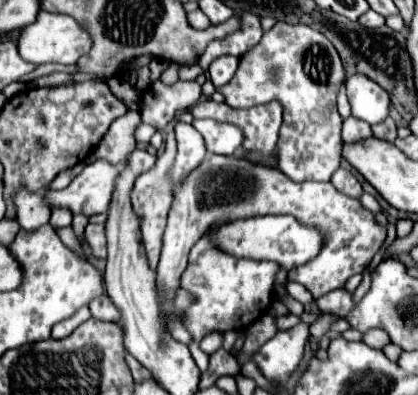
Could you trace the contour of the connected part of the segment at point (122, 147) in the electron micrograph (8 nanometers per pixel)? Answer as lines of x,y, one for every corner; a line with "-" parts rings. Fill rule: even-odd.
128,111
126,115
118,117
108,133
104,135
102,143
98,149
86,159
86,163
94,163
98,159
108,161
110,165
118,165
126,159
126,155
136,147
136,127
140,125
140,113
138,111

